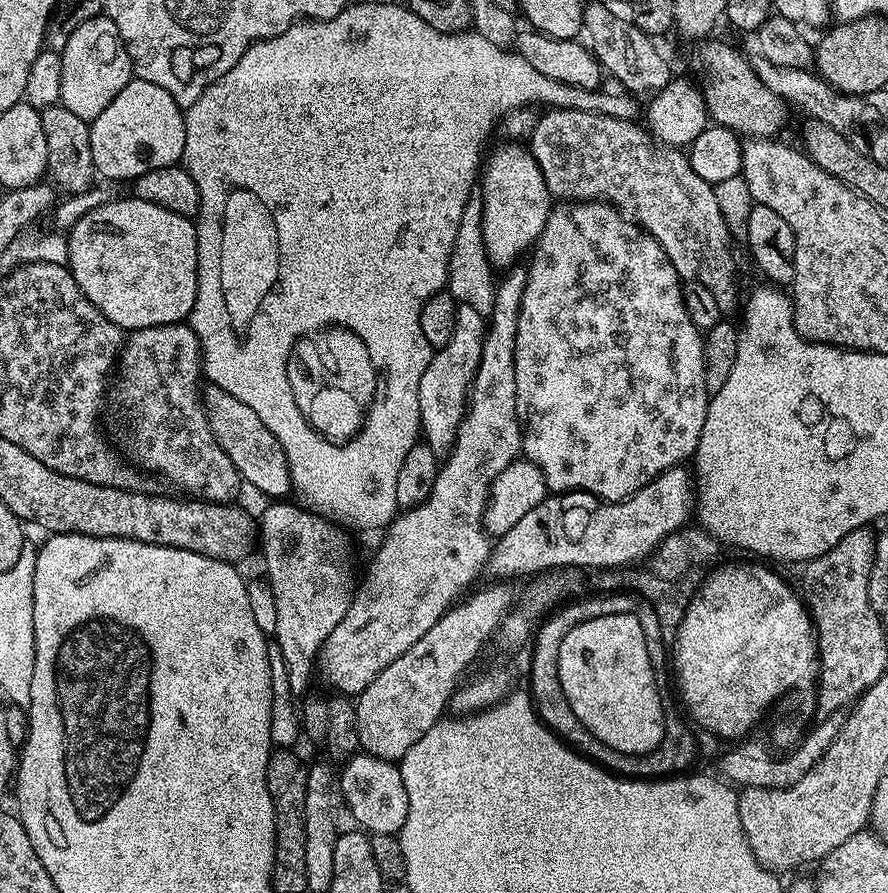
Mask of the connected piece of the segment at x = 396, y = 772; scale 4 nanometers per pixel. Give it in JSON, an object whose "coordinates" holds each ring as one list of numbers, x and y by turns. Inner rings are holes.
{"coordinates":[[358,752,345,761,341,768,343,770,338,774,338,788,342,790,353,818,359,823,357,825,371,835,397,835,409,814,409,794,399,767,393,761]]}

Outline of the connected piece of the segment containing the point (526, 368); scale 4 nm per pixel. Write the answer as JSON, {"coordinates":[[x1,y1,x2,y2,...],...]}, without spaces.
{"coordinates":[[568,202,553,207,542,234,531,249,531,256,532,261,526,264,526,290,522,294,514,338,514,386,523,459,544,475,542,484,549,493,582,491,605,502,627,500,668,468,683,465,687,456,688,459,695,457,700,431,706,422,710,393,704,377,704,341,701,329,696,328,686,314,681,278,655,238,624,220,614,207,604,202]]}

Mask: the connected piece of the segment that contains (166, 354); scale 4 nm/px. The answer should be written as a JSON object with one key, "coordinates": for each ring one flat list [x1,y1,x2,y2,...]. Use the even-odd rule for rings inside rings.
{"coordinates":[[181,322,178,324,163,324,162,326,150,326,149,328,138,328,131,333,132,336,123,341,122,355,118,360,118,375,114,380,114,387,110,392,110,400,116,403,116,408,120,412,128,412,128,452,131,463,139,466,145,473,157,472,160,476,165,476,172,484,177,484,180,488,185,488,187,495,192,498,199,498,204,502,232,502,237,498,240,488,242,489,242,481,238,470,234,466,234,462,230,462,230,458,226,454,226,450,222,450,218,446,218,442,214,438,214,434,210,430,210,422,208,414,204,411,202,403,202,357,200,355,200,340,194,334,191,323]]}

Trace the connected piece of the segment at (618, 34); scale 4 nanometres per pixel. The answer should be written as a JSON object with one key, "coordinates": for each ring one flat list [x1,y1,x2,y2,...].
{"coordinates":[[587,3,584,7,584,32,588,36,590,51,608,72,621,84,619,87,628,94,655,94,667,86,670,79,668,64,662,53,656,49,657,41,638,30,627,19,619,20,604,4]]}

